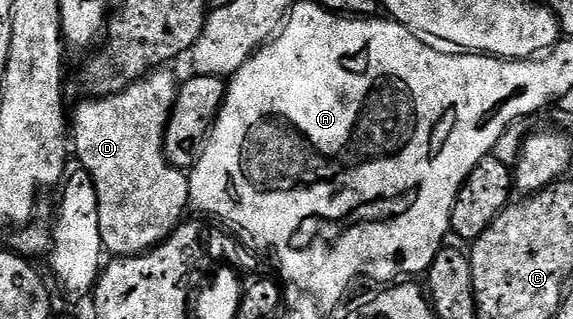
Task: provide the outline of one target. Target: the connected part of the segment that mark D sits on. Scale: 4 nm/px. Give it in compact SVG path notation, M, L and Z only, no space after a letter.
M162 67L157 71L151 71L144 77L132 82L126 89L122 89L119 93L113 93L110 97L96 97L93 99L85 99L78 105L78 110L72 113L72 153L78 156L77 164L85 169L91 176L92 183L95 185L96 198L99 199L99 221L100 221L100 239L102 240L103 250L107 254L114 257L135 257L137 253L147 253L149 249L155 249L157 245L168 240L175 229L182 224L185 209L191 208L190 204L190 179L183 170L177 169L175 165L171 165L166 158L166 124L170 121L170 112L174 109L174 99L176 96L176 80L169 73L169 68Z

